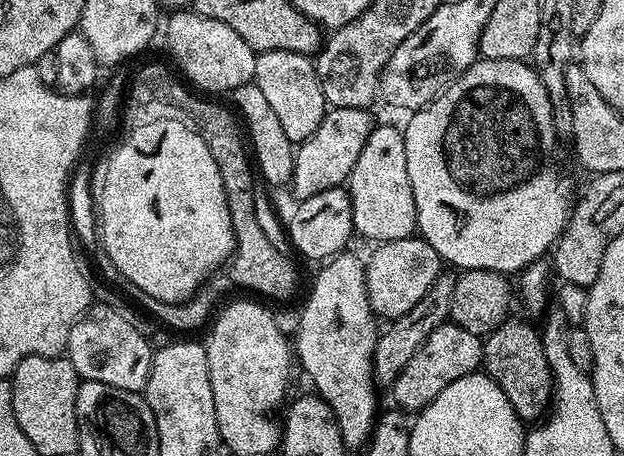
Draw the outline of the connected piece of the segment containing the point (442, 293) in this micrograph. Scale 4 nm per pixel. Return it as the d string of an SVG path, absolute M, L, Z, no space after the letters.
M439 274L437 281L433 281L429 293L425 293L425 297L421 297L421 301L417 301L417 305L413 305L413 309L409 309L409 313L390 320L386 324L387 331L386 327L380 330L377 345L373 349L373 369L375 370L376 384L390 385L394 383L395 378L401 373L401 369L405 369L409 357L413 357L413 353L417 353L417 349L421 349L421 345L427 340L429 333L433 333L433 329L437 329L441 324L450 320L455 281L454 274Z

